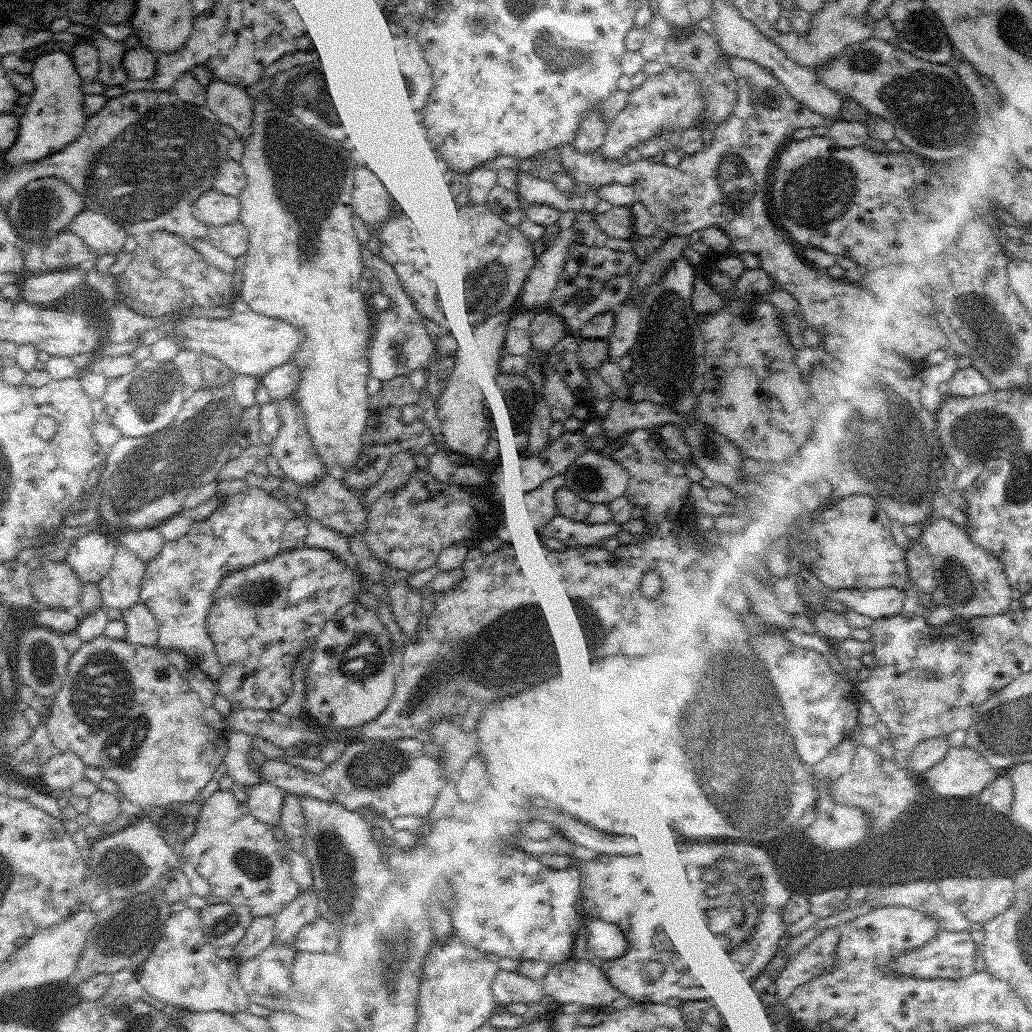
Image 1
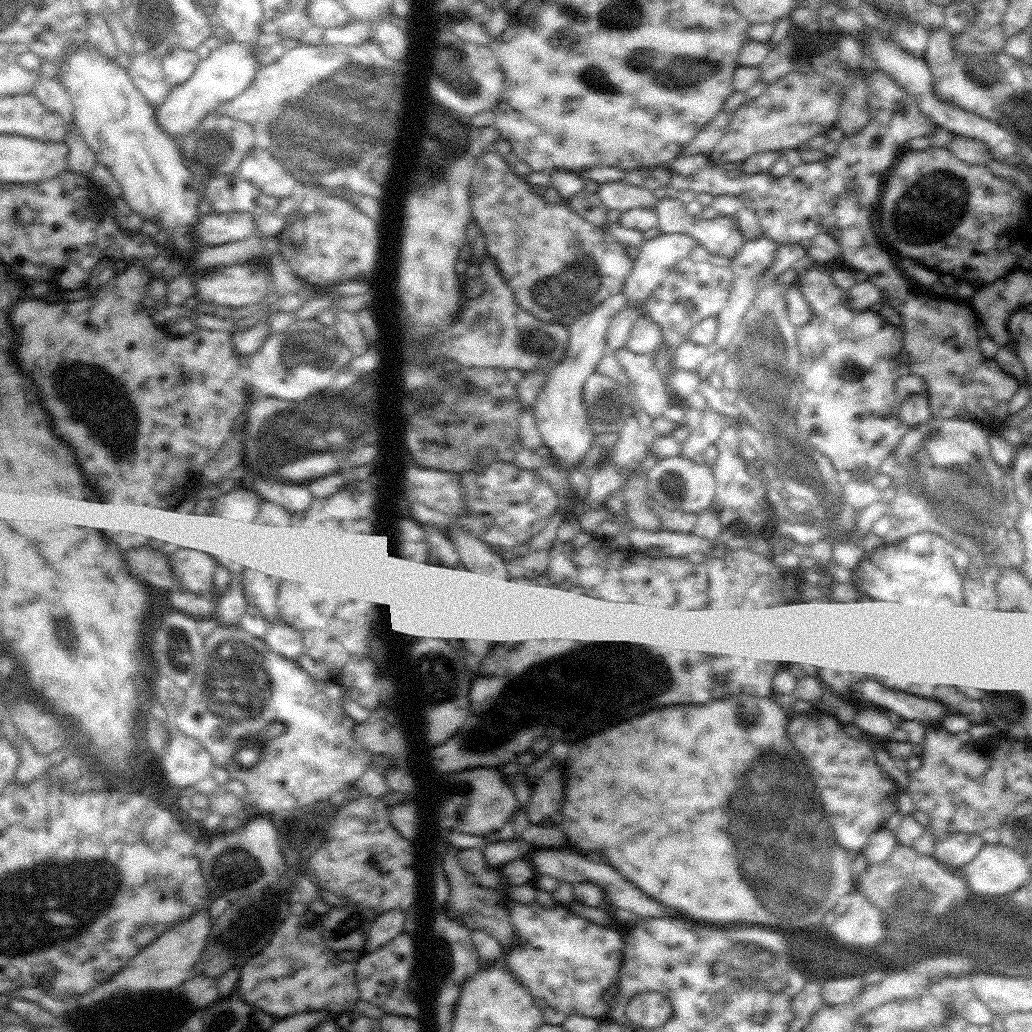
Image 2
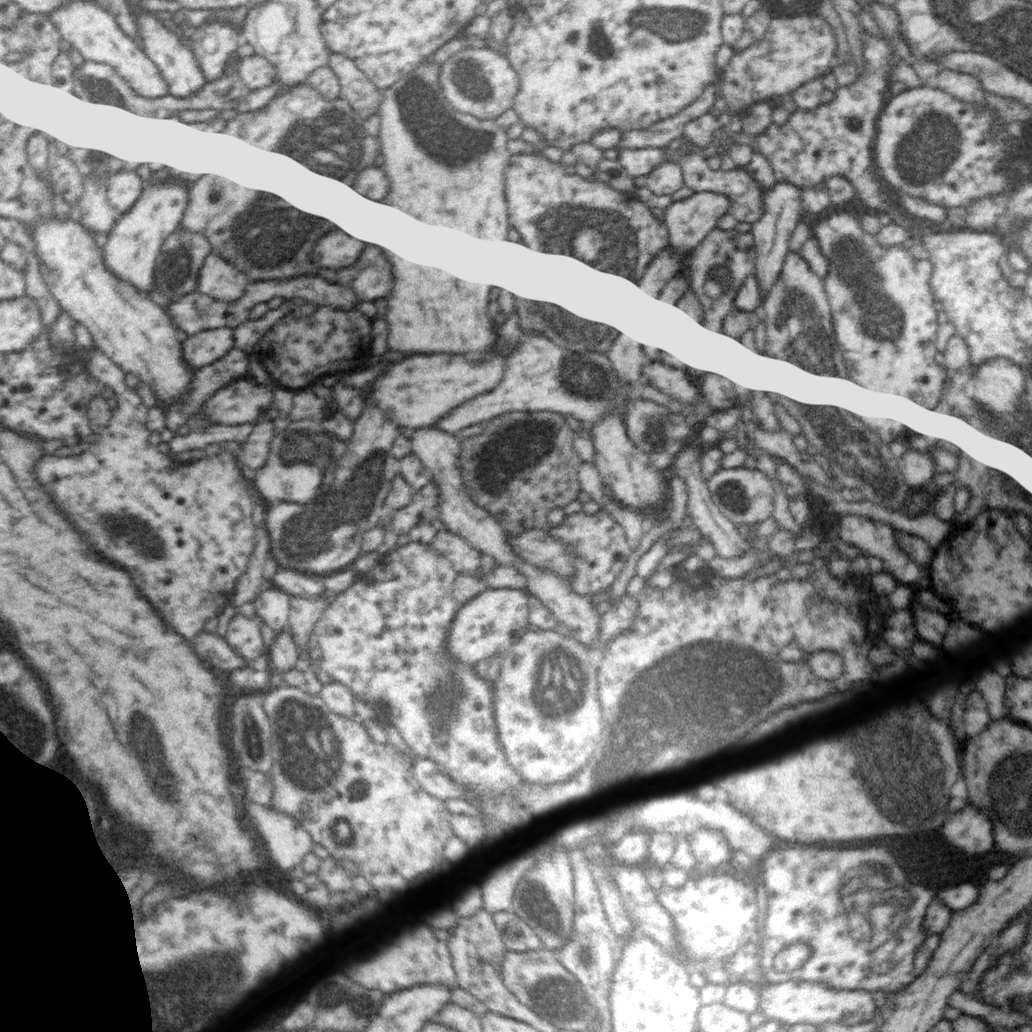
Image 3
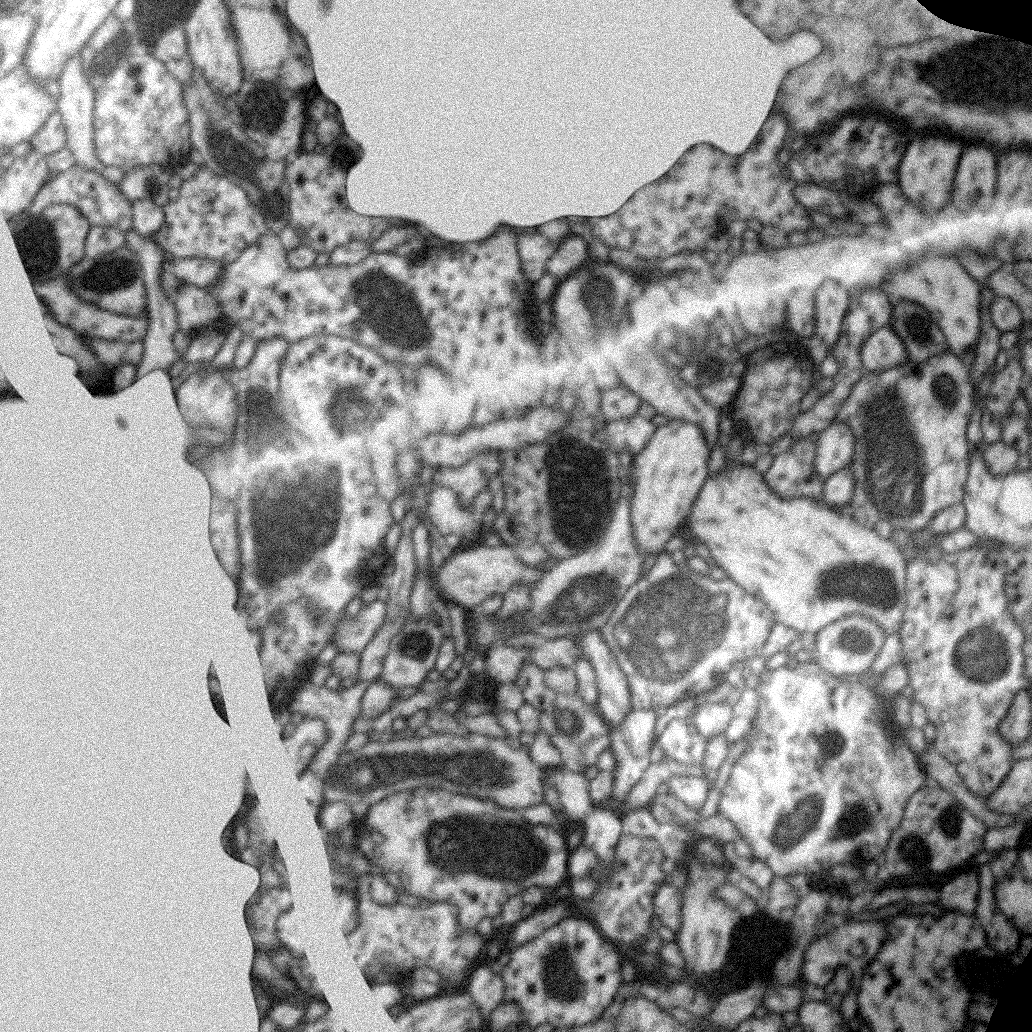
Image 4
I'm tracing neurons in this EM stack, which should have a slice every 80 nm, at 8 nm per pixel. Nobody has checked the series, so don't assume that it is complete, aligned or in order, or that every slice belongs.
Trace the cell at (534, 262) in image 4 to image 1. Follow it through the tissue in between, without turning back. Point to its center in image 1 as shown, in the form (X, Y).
(123, 589)

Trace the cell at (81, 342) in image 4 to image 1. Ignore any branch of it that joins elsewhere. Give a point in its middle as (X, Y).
(456, 998)

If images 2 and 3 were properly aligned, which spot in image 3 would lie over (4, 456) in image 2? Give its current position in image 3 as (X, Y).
(54, 592)

